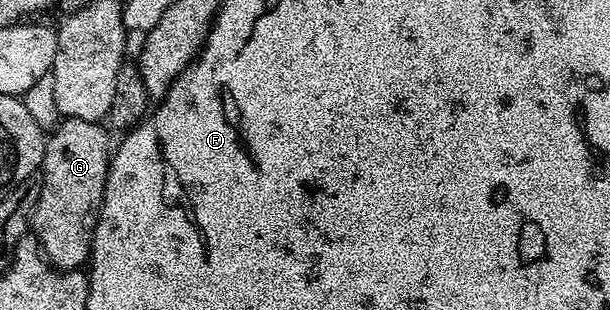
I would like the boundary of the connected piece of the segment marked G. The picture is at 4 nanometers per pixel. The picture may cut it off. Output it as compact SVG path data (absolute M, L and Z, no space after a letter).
M63 118L58 126L49 132L46 151L42 154L40 168L42 188L34 206L32 233L38 239L38 244L42 246L42 254L46 256L50 266L59 271L79 270L90 258L90 242L94 240L98 211L102 207L106 178L112 158L111 132L102 126L101 122Z

